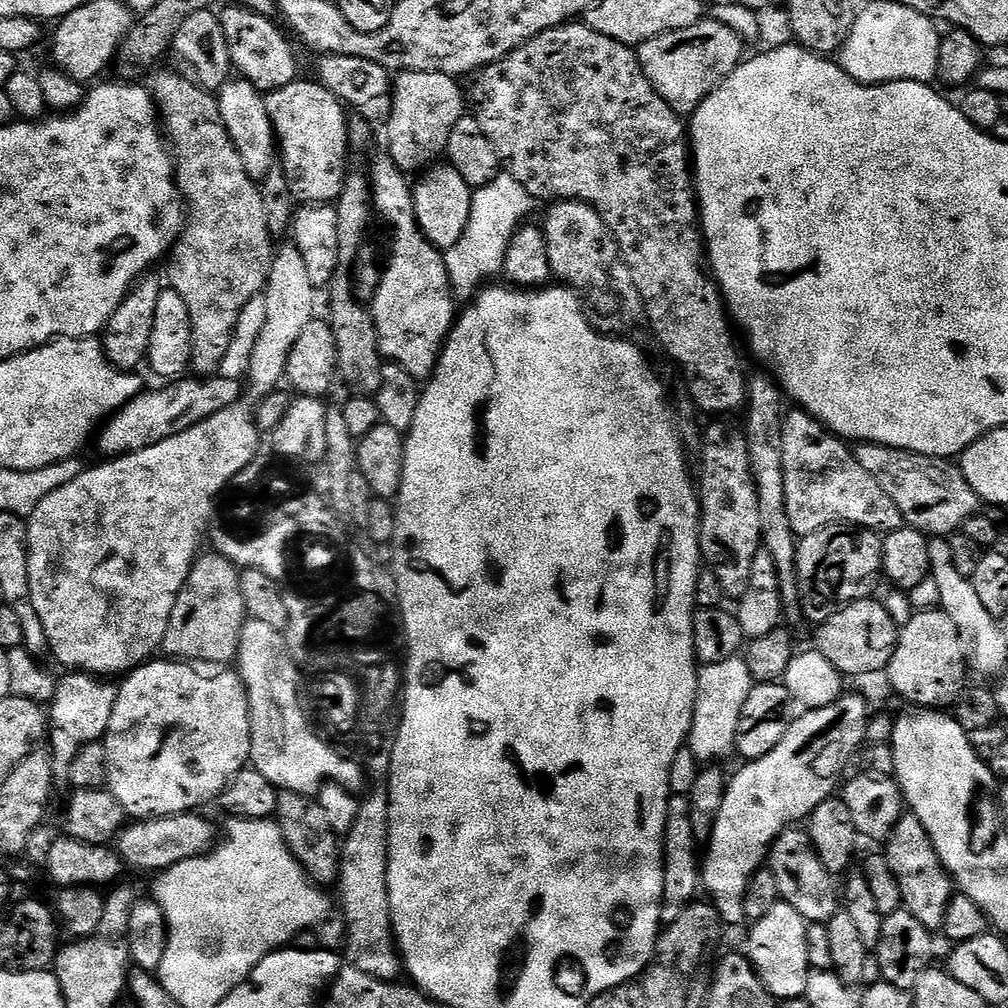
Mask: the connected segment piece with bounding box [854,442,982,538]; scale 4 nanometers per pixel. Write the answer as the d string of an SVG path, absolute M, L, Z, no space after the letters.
M860 442L854 455L858 466L890 494L890 502L898 506L905 525L917 528L929 538L948 538L959 533L964 523L981 511L982 502L966 482L955 463L935 456L920 456L901 448L888 448L884 444Z

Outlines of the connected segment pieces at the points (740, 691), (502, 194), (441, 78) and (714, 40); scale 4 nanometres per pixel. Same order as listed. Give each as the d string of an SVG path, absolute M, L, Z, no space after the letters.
M740 656L726 662L703 665L696 673L696 705L692 711L692 729L686 747L697 761L720 762L723 756L733 755L738 734L738 718L750 694L754 681L750 666Z
M497 174L486 186L473 191L469 224L461 240L444 252L452 295L457 301L475 300L481 289L491 281L488 280L491 276L499 277L503 273L508 243L531 217L528 215L531 214L532 207L534 207L532 195L524 189L522 182L507 174Z
M401 72L395 77L390 88L392 109L388 112L387 155L404 173L419 173L447 153L450 134L454 126L458 126L460 119L466 115L466 108L464 108L466 92L463 92L456 84L459 84L457 77L447 76L441 72Z
M715 18L699 20L686 30L674 30L639 45L640 65L654 90L675 112L691 114L696 105L711 94L718 85L745 59L746 41L730 26Z

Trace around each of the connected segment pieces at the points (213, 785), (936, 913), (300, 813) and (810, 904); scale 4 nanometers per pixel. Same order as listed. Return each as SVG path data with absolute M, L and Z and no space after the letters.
M153 658L138 668L131 669L119 681L114 702L114 714L110 714L110 726L102 743L106 746L106 762L108 763L107 791L120 803L125 817L137 820L154 820L161 816L183 816L195 813L203 804L208 804L219 798L226 785L249 767L251 758L251 708L248 705L247 690L236 670L220 670L217 676L200 676L199 667L188 662L181 662L171 658Z
M911 814L901 816L891 838L886 841L886 848L890 870L894 870L894 878L898 878L898 886L902 890L903 911L914 914L914 918L918 918L929 932L939 933L944 926L946 906L950 906L954 895L954 881L938 858L922 822Z
M281 791L276 807L275 823L280 826L280 833L292 856L304 867L305 872L317 885L335 885L340 875L340 849L342 840L330 826L326 810L322 810L319 799Z
M793 826L783 832L772 843L770 867L774 878L778 878L778 890L783 903L794 906L798 914L808 924L827 924L836 917L838 911L838 888L832 885L833 873L822 866L822 862L812 849L812 840L807 831Z

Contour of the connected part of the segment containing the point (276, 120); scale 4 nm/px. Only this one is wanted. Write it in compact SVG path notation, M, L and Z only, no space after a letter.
M297 78L292 84L269 92L266 96L270 122L276 131L278 156L285 168L286 182L289 183L293 201L304 206L332 204L339 200L344 189L344 177L350 171L350 165L348 165L348 148L350 149L349 109L344 101L339 100L329 88L325 88L315 79L312 80Z

